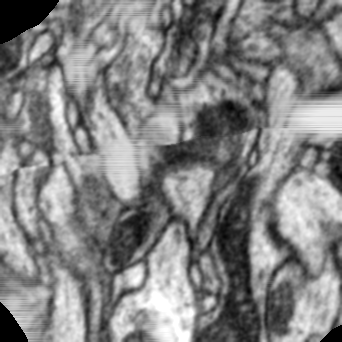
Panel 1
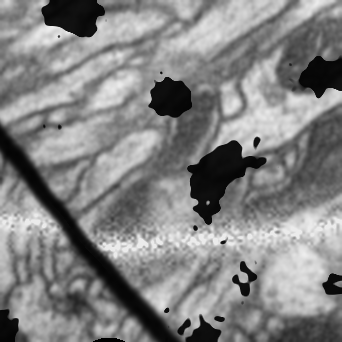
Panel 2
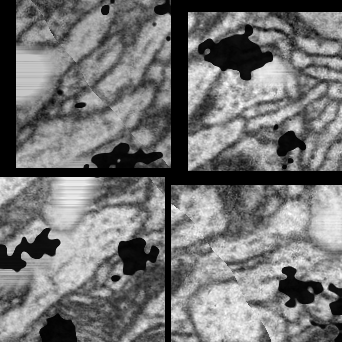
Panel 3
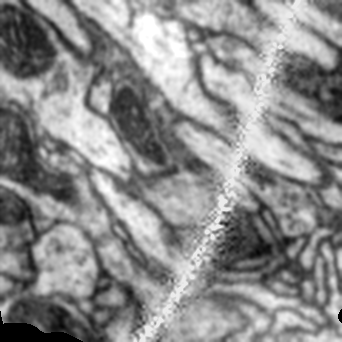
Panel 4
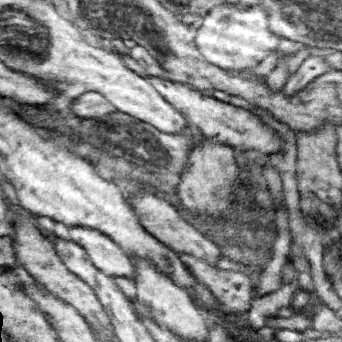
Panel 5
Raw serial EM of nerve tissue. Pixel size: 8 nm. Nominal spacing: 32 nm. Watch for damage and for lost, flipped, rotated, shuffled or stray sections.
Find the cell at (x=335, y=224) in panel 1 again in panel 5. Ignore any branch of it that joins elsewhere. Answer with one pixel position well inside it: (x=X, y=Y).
(x=229, y=38)

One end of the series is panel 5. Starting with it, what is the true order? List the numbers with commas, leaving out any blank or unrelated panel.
5, 4, 3, 2, 1

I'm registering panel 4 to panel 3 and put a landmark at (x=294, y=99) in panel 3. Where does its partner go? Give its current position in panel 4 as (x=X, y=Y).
(x=286, y=250)

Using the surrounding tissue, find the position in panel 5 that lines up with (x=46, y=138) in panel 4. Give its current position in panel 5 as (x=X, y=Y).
(x=116, y=50)

